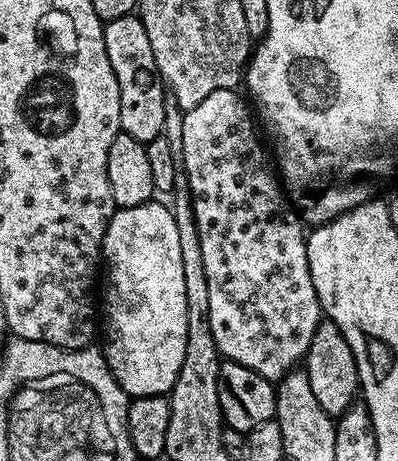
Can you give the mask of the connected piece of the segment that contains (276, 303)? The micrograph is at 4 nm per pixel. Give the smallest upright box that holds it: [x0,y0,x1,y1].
[180,88,323,382]

